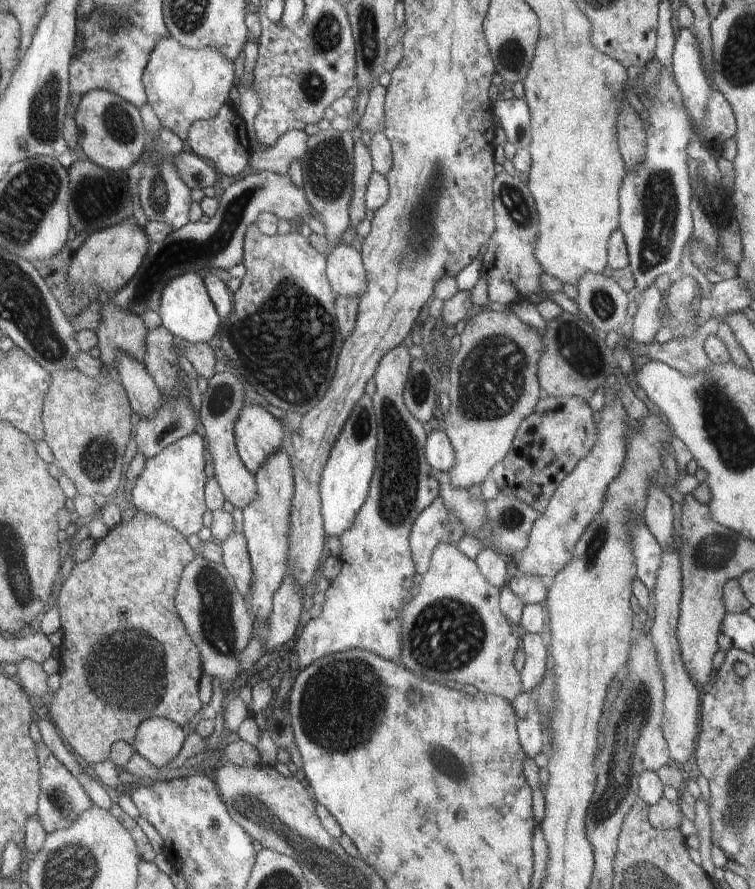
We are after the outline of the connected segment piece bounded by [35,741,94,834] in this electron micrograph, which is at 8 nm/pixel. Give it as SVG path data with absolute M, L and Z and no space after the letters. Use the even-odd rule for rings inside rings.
M35 744L37 758L39 763L40 793L37 803L37 816L40 825L44 831L54 833L58 830L68 829L86 810L89 810L94 804L82 789L82 786L76 781L76 778L61 764L52 752L43 744Z

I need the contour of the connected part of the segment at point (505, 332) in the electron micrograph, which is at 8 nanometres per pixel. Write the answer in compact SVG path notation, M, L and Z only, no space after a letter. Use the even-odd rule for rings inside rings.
M509 307L502 313L487 310L466 322L464 332L460 334L462 346L458 352L454 352L449 365L450 408L446 416L438 414L442 431L455 453L454 465L447 473L452 487L468 490L475 484L484 483L491 471L506 458L519 425L532 414L544 395L536 375L537 365L544 351L541 338L541 331L524 324Z

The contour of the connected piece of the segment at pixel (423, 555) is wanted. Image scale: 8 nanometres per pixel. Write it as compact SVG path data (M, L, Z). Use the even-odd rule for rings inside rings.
M438 496L416 519L409 535L409 550L415 572L424 575L436 546L447 543L457 547L467 528L446 509Z

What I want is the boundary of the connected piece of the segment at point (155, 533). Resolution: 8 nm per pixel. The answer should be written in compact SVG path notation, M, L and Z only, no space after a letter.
M134 506L135 514L128 521L122 520L114 528L108 530L104 538L96 540L92 556L80 564L75 564L70 572L70 576L63 584L59 584L55 592L57 610L60 614L60 625L62 629L62 645L60 649L59 676L61 686L58 691L52 692L46 700L48 707L48 720L58 730L61 740L65 743L71 753L81 760L83 765L94 765L110 760L112 744L122 741L133 745L138 726L147 719L153 717L165 717L171 722L182 727L188 724L195 714L201 710L203 705L199 700L199 681L202 673L202 664L196 646L188 637L183 623L177 616L174 598L177 585L179 584L183 569L195 560L193 549L188 545L186 538L180 534L175 527L169 526L160 518L150 515L145 511L140 511Z

